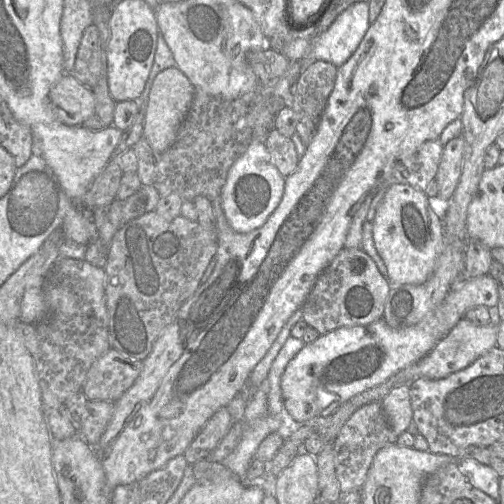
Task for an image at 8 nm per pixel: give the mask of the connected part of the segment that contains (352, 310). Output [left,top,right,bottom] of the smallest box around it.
[302,248,391,335]

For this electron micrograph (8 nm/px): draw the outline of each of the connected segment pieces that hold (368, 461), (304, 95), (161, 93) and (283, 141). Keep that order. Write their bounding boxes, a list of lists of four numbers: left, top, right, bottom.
[[333,401,396,494],[288,60,337,147],[143,66,194,154],[265,128,299,177]]

